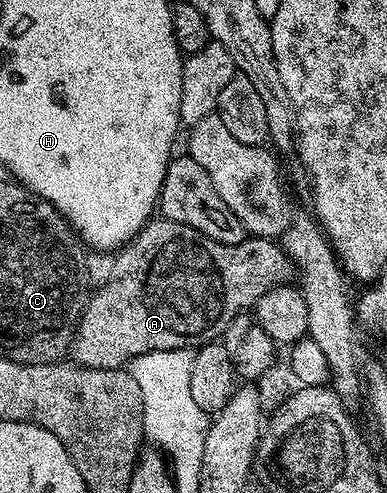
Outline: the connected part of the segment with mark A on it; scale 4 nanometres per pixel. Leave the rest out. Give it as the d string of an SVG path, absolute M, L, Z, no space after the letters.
M164 218L148 220L132 240L118 249L122 259L115 264L110 283L95 297L95 302L75 327L75 339L69 349L70 359L86 368L113 370L124 367L141 354L178 348L194 350L218 341L233 318L255 306L253 298L249 298L249 290L245 294L247 248L251 254L251 238L239 245L225 245L181 222Z

